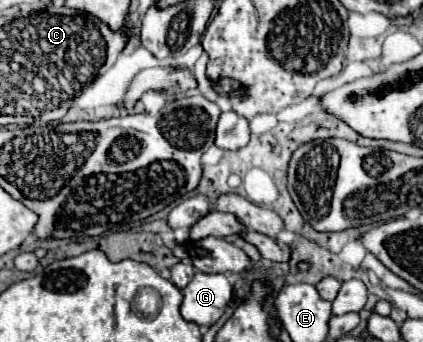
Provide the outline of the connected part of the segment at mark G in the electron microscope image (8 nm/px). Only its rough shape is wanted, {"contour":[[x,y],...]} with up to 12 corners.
{"contour":[[197,272],[181,290],[181,316],[213,326],[233,286],[225,274]]}

